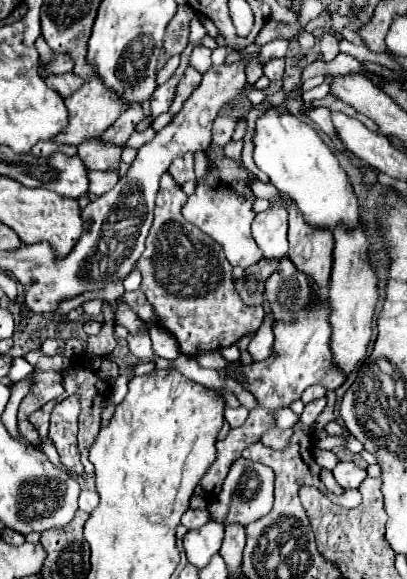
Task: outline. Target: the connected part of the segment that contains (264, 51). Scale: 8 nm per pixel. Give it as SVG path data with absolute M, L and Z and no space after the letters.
M278 39L278 41L266 43L266 45L260 47L260 51L258 51L258 61L260 61L260 65L268 63L270 59L284 57L284 55L286 55L286 49L288 49L288 41L284 41L284 39Z

